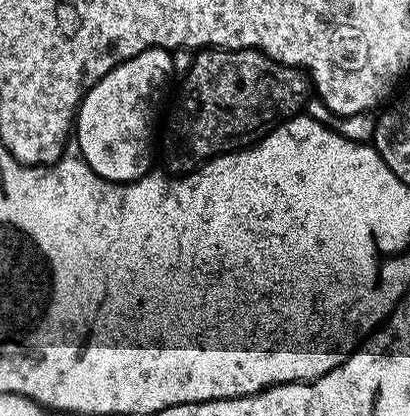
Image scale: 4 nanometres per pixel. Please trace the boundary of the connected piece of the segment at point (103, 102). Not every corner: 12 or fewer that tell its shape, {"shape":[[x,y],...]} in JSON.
{"shape":[[167,49],[115,65],[84,95],[74,145],[98,176],[152,165]]}

